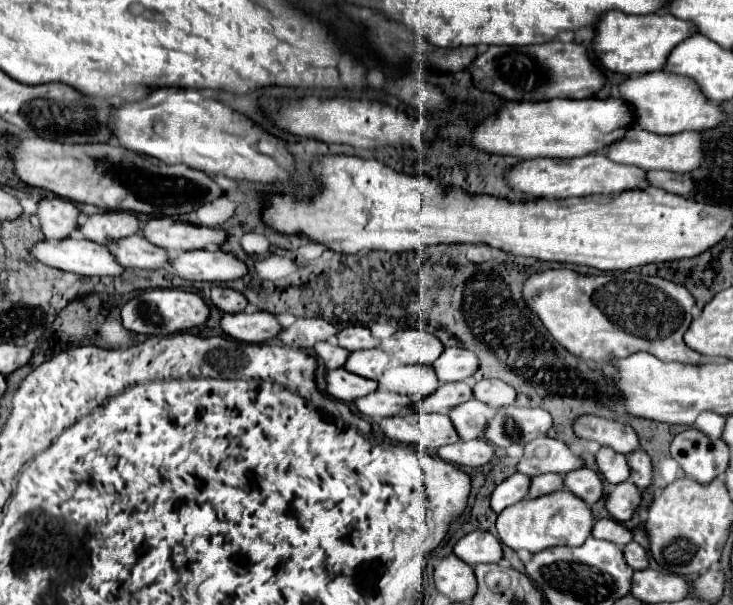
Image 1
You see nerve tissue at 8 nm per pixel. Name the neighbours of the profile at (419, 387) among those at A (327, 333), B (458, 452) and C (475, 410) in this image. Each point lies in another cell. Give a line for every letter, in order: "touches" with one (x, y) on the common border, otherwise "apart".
A: apart
B: apart
C: apart

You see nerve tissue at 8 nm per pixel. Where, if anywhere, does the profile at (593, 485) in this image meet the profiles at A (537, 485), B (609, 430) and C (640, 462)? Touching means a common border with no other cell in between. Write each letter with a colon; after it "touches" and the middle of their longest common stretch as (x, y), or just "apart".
A: touches (562, 480)
B: apart
C: apart

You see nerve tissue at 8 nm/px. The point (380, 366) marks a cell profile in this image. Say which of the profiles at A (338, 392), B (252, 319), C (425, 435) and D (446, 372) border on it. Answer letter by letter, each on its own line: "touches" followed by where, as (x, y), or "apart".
A: touches (358, 374)
B: apart
C: apart
D: apart

